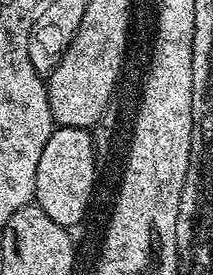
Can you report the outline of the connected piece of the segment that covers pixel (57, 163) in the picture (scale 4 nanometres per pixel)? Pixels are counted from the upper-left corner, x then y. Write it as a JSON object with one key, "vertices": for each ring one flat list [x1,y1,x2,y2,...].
{"vertices":[[55,127,45,149,41,149,41,161,37,161,37,181,34,202,57,225,72,223,78,219,86,203,91,184,91,150,86,135,79,131,61,131]]}

